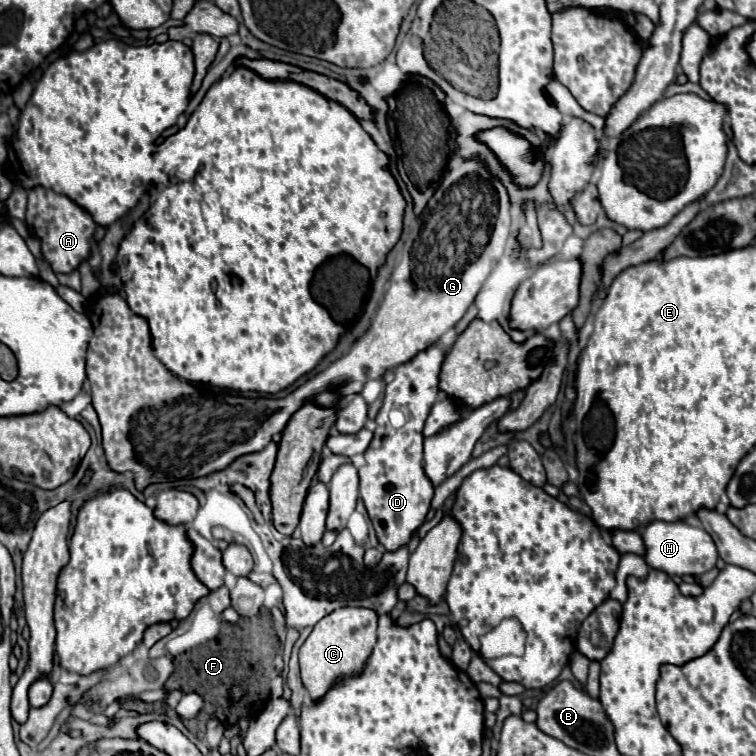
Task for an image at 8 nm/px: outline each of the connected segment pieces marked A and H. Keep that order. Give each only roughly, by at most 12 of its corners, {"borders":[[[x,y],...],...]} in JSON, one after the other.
{"borders":[[[29,189],[27,225],[45,261],[69,273],[89,257],[91,215]],[[651,521],[643,559],[667,575],[703,575],[717,547],[703,527]]]}

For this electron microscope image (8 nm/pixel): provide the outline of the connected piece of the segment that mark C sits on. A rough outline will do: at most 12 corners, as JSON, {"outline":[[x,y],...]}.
{"outline":[[367,607],[325,615],[299,649],[301,679],[321,699],[361,673],[377,643]]}

